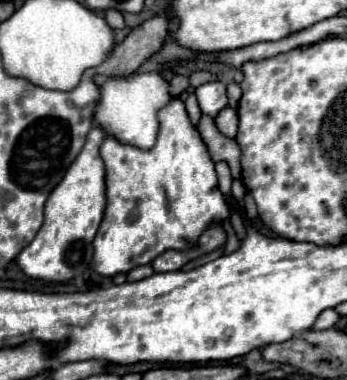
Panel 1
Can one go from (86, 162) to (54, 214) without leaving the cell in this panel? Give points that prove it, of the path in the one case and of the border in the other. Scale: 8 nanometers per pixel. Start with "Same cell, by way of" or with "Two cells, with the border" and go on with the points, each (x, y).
Same cell, by way of (77, 171), (58, 201)

